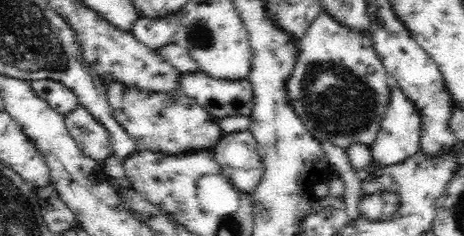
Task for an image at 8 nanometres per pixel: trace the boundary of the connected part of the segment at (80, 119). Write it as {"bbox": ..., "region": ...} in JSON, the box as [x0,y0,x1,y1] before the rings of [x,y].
{"bbox":[64,107,113,163],"region":[[[78,107],[64,115],[68,132],[78,148],[90,159],[102,163],[113,154],[109,132],[84,107]]]}

